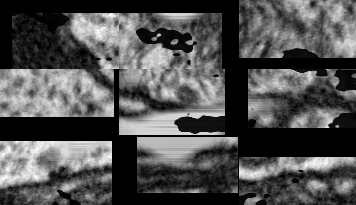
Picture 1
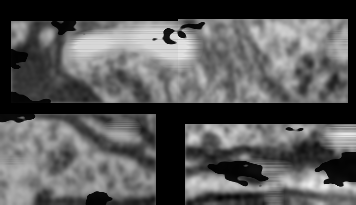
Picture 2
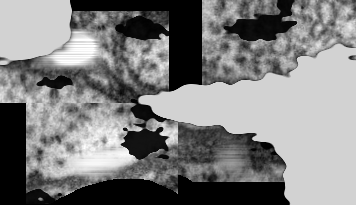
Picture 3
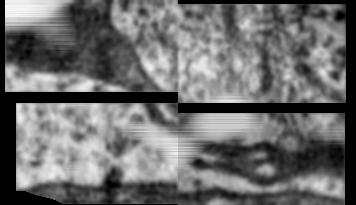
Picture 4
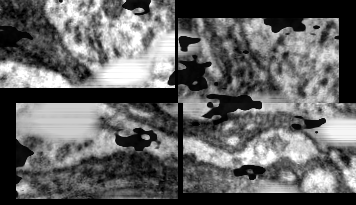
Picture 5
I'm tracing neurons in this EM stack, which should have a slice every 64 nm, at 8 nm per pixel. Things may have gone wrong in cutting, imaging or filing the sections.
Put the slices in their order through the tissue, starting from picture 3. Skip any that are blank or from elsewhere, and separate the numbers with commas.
3, 5, 1, 2, 4

